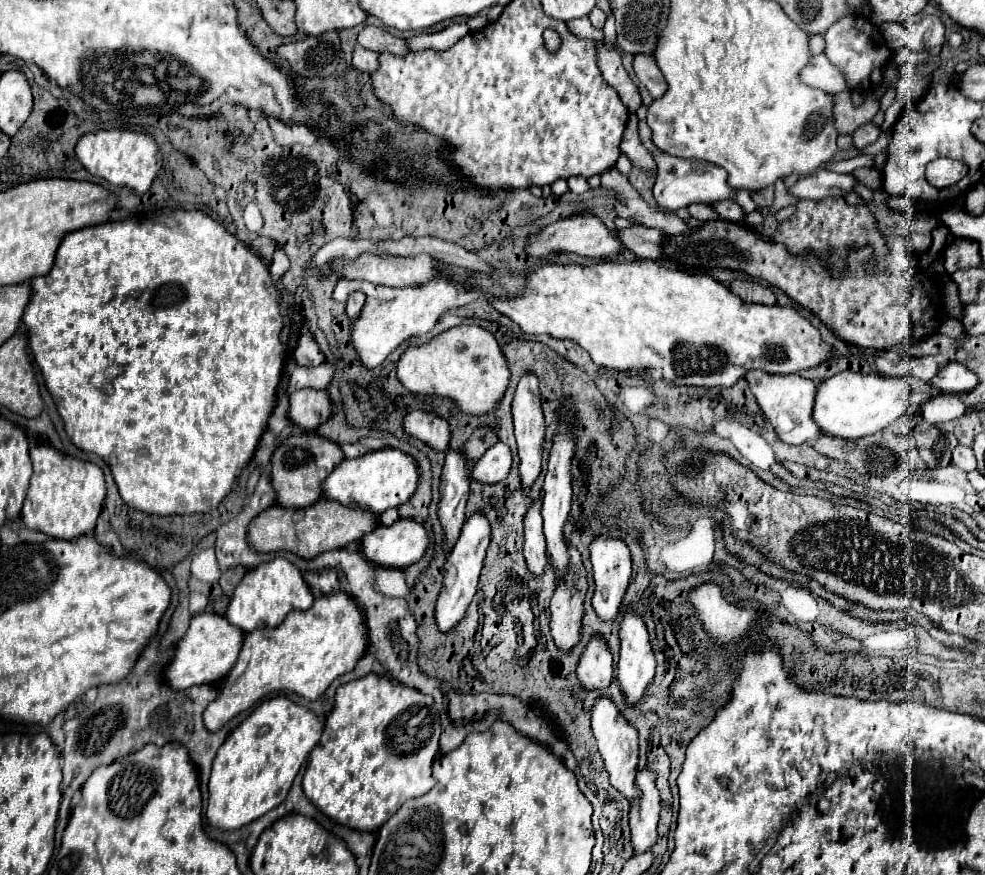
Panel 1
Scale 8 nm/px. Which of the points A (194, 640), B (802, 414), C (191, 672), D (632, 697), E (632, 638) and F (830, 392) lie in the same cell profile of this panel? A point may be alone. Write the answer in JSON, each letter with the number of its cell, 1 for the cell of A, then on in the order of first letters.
{"A":1,"B":2,"C":1,"D":3,"E":3,"F":4}

